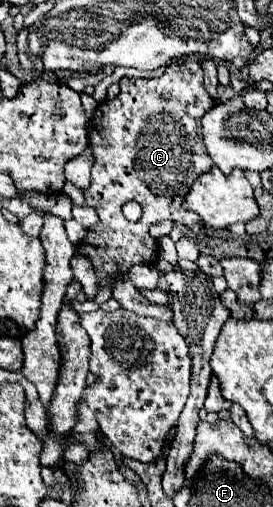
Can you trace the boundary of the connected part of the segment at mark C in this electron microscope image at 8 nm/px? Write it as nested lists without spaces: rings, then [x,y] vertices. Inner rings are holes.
[[[199,62],[169,64],[157,78],[121,78],[119,96],[97,106],[87,128],[95,160],[91,184],[83,190],[83,196],[85,204],[97,212],[99,222],[87,228],[85,238],[77,244],[77,254],[91,260],[97,282],[113,282],[137,264],[155,264],[159,244],[149,234],[149,226],[161,220],[179,224],[197,224],[201,220],[181,204],[193,178],[213,166],[201,142],[201,118],[213,106],[215,100],[203,88]],[[129,200],[143,206],[139,222],[125,222],[121,208]]]

